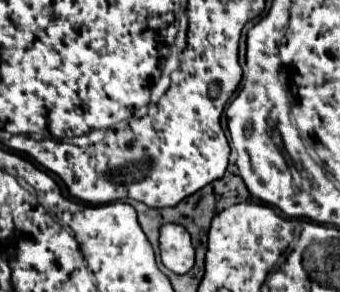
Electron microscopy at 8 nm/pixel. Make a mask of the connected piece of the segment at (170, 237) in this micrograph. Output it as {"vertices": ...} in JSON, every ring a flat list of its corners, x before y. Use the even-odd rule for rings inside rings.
{"vertices":[[163,224,159,230,161,262,175,274,185,274,195,262,189,232,181,224]]}

